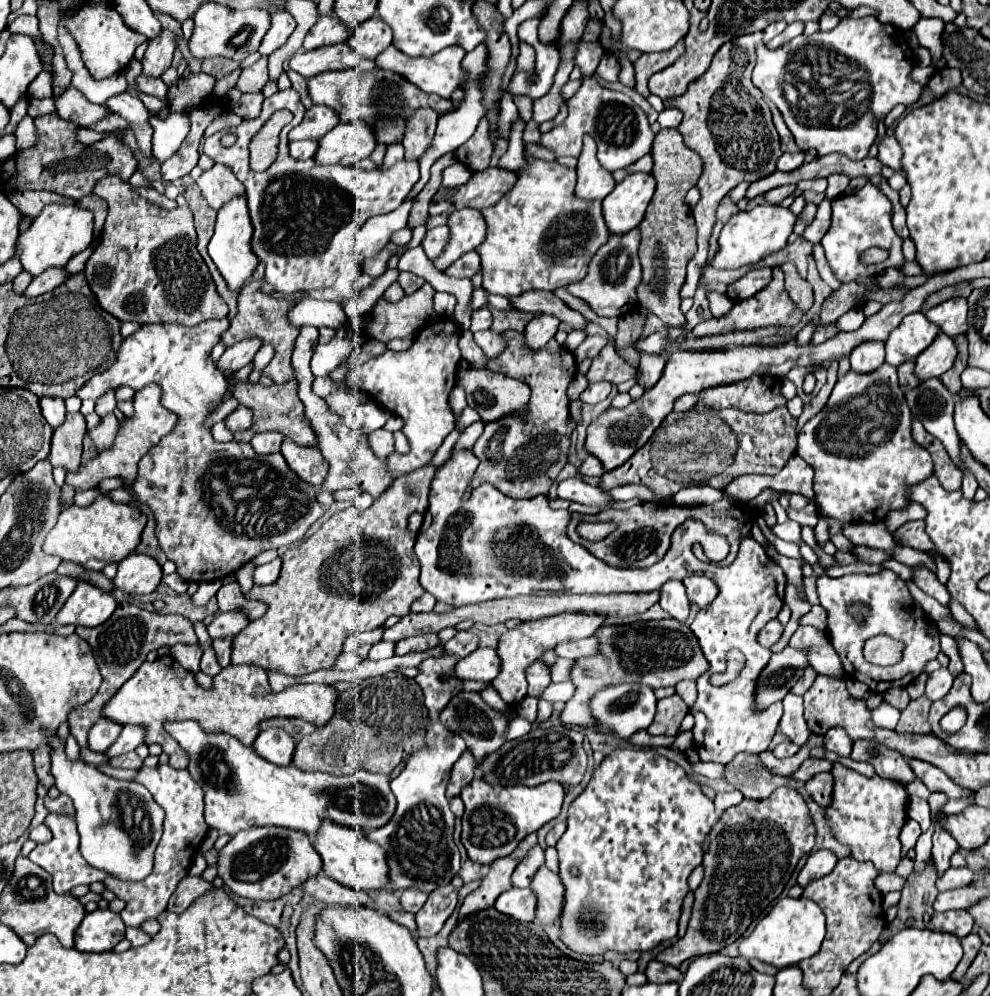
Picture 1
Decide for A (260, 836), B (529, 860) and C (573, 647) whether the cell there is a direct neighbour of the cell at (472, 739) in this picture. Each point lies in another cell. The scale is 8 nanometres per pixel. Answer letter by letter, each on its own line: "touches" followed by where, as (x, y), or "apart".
A: apart
B: apart
C: apart

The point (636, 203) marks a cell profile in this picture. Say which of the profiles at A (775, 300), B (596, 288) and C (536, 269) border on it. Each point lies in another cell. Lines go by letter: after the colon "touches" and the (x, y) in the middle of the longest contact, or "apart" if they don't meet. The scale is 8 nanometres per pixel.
A: apart
B: touches (625, 232)
C: touches (603, 218)

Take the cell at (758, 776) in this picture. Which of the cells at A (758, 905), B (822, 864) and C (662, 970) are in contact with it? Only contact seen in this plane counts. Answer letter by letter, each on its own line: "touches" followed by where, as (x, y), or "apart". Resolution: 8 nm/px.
A: touches (772, 793)
B: apart
C: apart

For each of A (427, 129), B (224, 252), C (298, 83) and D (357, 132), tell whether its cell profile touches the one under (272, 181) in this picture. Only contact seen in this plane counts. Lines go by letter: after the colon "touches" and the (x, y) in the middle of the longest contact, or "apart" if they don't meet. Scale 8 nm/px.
A: touches (411, 160)
B: touches (252, 229)
C: touches (299, 97)
D: touches (334, 164)

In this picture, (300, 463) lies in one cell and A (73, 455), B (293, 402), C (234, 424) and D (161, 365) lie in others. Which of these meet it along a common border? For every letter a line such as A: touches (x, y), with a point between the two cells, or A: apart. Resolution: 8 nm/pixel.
A: apart
B: touches (299, 443)
C: apart
D: touches (295, 472)

